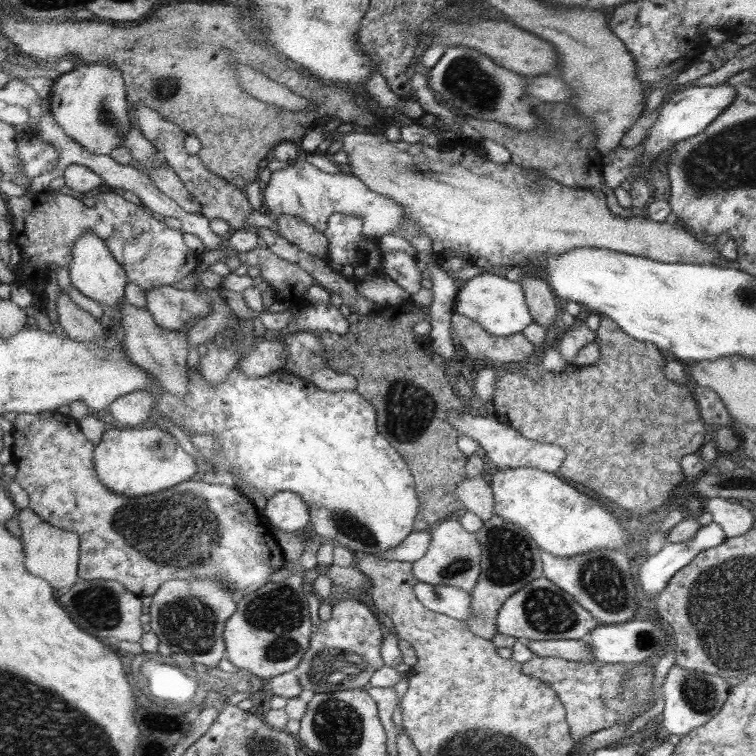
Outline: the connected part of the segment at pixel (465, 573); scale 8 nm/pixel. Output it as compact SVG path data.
M450 517L426 532L430 533L430 545L426 554L412 563L414 578L434 586L456 586L470 594L476 586L481 571L482 550L475 534L467 532L460 521Z

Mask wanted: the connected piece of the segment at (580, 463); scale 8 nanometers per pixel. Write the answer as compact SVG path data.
M600 314L600 321L600 327L595 332L594 339L594 344L600 349L600 357L596 360L596 363L584 367L577 366L574 372L570 372L569 374L546 370L546 373L539 381L524 376L520 371L502 370L496 379L492 404L494 405L495 417L498 419L498 422L505 422L506 425L518 430L519 433L522 433L522 436L530 440L560 445L565 450L565 458L558 470L558 476L564 479L570 478L570 480L574 480L574 482L590 488L598 496L610 500L612 504L620 506L622 508L620 514L624 518L632 516L632 514L645 516L650 511L663 510L664 502L674 494L674 490L680 488L680 486L684 486L684 482L690 479L682 473L680 462L686 455L696 453L701 448L703 438L706 436L706 426L704 426L704 422L699 415L699 410L693 396L681 384L668 380L664 375L663 368L666 366L668 359L662 355L662 350L651 342L638 341L625 334L604 314Z

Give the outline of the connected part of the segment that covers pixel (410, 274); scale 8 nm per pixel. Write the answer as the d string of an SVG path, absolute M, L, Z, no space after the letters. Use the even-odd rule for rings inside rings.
M405 252L383 253L384 273L410 296L422 290L425 274L416 267L417 260Z

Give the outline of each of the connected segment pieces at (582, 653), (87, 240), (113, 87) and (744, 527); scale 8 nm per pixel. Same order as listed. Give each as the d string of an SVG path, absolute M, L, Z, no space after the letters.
M527 639L524 643L536 656L558 657L567 661L592 662L596 660L594 654L592 654L590 644L582 640L554 639L537 641Z
M86 231L78 237L71 249L71 260L67 269L70 270L72 286L87 298L94 299L100 304L118 310L124 297L124 290L128 282L122 266L116 262L108 249L108 245L94 233Z
M90 63L75 66L54 81L54 89L48 98L49 111L60 128L79 145L91 153L109 155L114 147L122 145L122 137L133 123L126 97L126 86L120 70Z
M720 497L709 498L703 512L710 512L712 514L712 520L722 528L726 538L741 536L754 527L754 512L750 508L746 508L739 501L732 503L728 499Z

